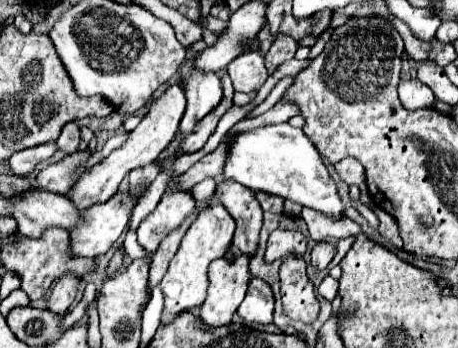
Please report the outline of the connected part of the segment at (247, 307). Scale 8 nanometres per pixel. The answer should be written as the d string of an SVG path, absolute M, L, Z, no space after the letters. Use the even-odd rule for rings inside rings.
M252 278L248 284L246 298L238 308L238 314L244 318L246 324L250 322L270 324L272 312L274 312L274 294L270 284L266 284L262 278Z

